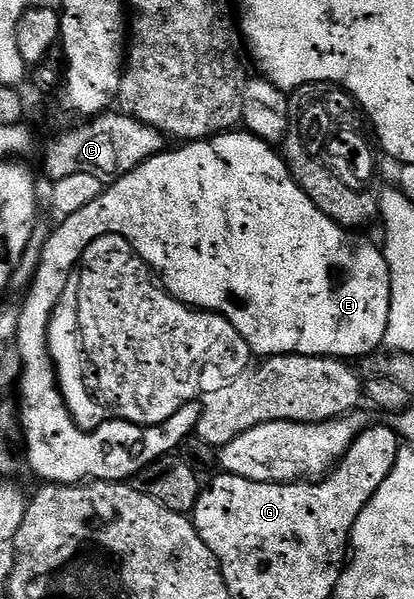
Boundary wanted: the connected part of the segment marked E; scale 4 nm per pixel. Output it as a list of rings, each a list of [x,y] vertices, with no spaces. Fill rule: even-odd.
[[[234,129],[231,131],[226,131],[220,135],[215,135],[212,139],[189,141],[186,142],[184,145],[177,145],[174,147],[177,147],[174,149],[174,151],[172,151],[172,149],[166,149],[162,151],[161,154],[156,155],[155,157],[151,157],[146,161],[146,163],[144,163],[143,165],[139,165],[133,171],[129,171],[126,175],[114,178],[112,182],[110,182],[113,184],[111,184],[110,187],[108,184],[108,186],[106,186],[104,190],[102,190],[101,195],[99,197],[95,197],[95,201],[91,201],[91,205],[86,205],[83,209],[79,209],[79,213],[71,213],[70,215],[64,216],[64,218],[62,218],[60,222],[58,222],[61,224],[59,224],[53,232],[48,232],[45,244],[42,247],[41,256],[39,257],[37,272],[35,272],[32,282],[29,284],[27,290],[24,292],[23,297],[25,297],[25,304],[22,302],[19,307],[21,316],[19,317],[19,329],[17,330],[17,344],[19,345],[19,357],[21,358],[21,378],[19,380],[19,388],[21,387],[21,395],[19,394],[19,410],[21,413],[21,431],[25,435],[25,446],[23,448],[23,455],[26,460],[29,458],[30,469],[33,470],[39,478],[45,479],[41,481],[44,481],[46,484],[72,485],[74,483],[84,483],[86,481],[100,481],[102,483],[120,483],[122,481],[128,480],[130,477],[137,475],[145,466],[147,466],[148,463],[153,463],[154,461],[156,461],[157,459],[161,459],[165,455],[176,452],[178,450],[177,446],[179,446],[180,443],[188,437],[188,435],[192,436],[194,432],[196,432],[197,419],[201,416],[200,406],[198,406],[196,402],[191,402],[183,405],[183,407],[179,409],[178,412],[175,412],[173,416],[168,417],[165,421],[163,421],[162,424],[159,424],[157,427],[145,427],[139,424],[129,423],[126,420],[113,417],[110,418],[108,421],[103,422],[101,425],[99,425],[98,428],[95,428],[94,431],[84,431],[84,429],[80,428],[79,425],[76,424],[76,421],[73,420],[68,409],[65,407],[65,403],[62,398],[54,397],[54,399],[45,399],[42,401],[41,407],[39,404],[37,404],[37,387],[53,387],[54,384],[57,383],[56,369],[53,367],[53,359],[49,355],[48,349],[48,325],[52,317],[52,311],[56,306],[56,302],[59,301],[59,297],[61,297],[61,295],[63,294],[64,285],[66,285],[67,279],[71,277],[73,272],[76,272],[78,270],[80,261],[84,256],[84,251],[89,245],[91,245],[93,241],[95,241],[96,238],[103,237],[107,234],[117,234],[123,236],[123,238],[129,241],[130,245],[134,247],[134,249],[138,253],[138,256],[143,259],[146,265],[148,265],[152,274],[156,276],[156,278],[159,280],[161,287],[165,288],[165,290],[168,291],[171,297],[177,299],[181,303],[185,303],[188,307],[201,308],[202,311],[213,311],[215,314],[219,314],[223,318],[226,318],[227,321],[229,321],[231,325],[233,325],[235,329],[237,329],[239,333],[243,335],[243,340],[247,341],[247,344],[252,347],[254,352],[260,353],[260,351],[265,351],[261,353],[264,353],[266,356],[319,355],[322,357],[339,359],[342,361],[357,361],[364,356],[374,354],[374,352],[376,352],[378,348],[380,348],[382,344],[384,344],[385,334],[387,333],[389,302],[391,301],[392,290],[389,287],[388,265],[387,261],[385,260],[382,248],[378,246],[377,243],[375,245],[373,243],[368,243],[368,241],[365,239],[360,239],[360,237],[357,236],[360,234],[354,233],[352,230],[339,226],[335,221],[331,221],[331,217],[327,217],[327,213],[323,213],[323,209],[319,209],[315,205],[315,201],[311,201],[311,197],[307,197],[307,193],[303,193],[303,189],[293,179],[293,174],[289,171],[289,167],[284,161],[282,152],[278,150],[278,148],[274,146],[274,144],[268,143],[267,141],[263,141],[262,139],[260,139],[259,137],[255,137],[254,135],[250,135],[249,132],[244,129]]]

